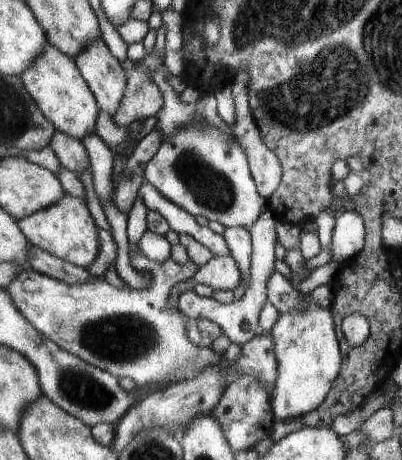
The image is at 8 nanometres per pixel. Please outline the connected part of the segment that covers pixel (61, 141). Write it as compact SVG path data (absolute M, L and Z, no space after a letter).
M55 132L51 142L51 150L58 157L59 162L67 170L75 173L77 176L83 174L85 170L91 170L91 162L85 149L85 146L77 138L71 138L63 132Z

